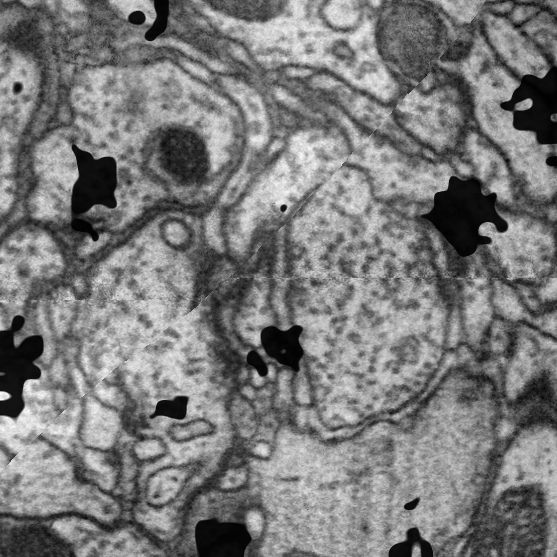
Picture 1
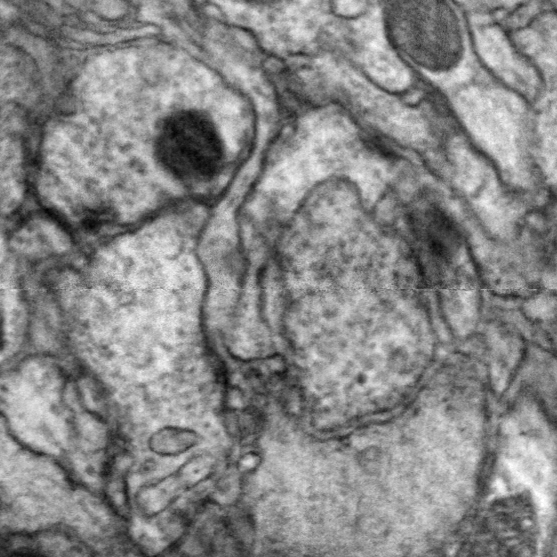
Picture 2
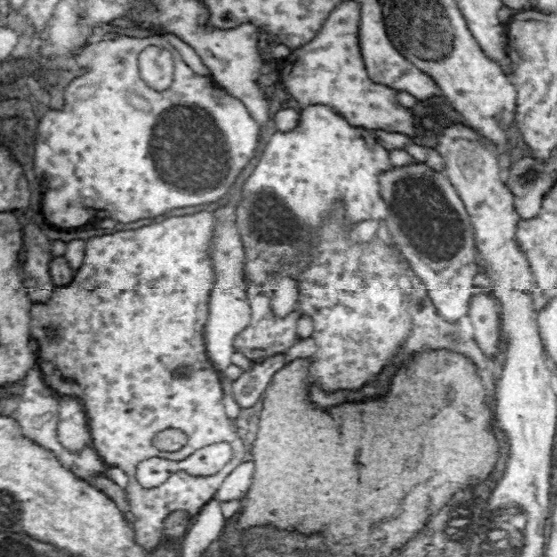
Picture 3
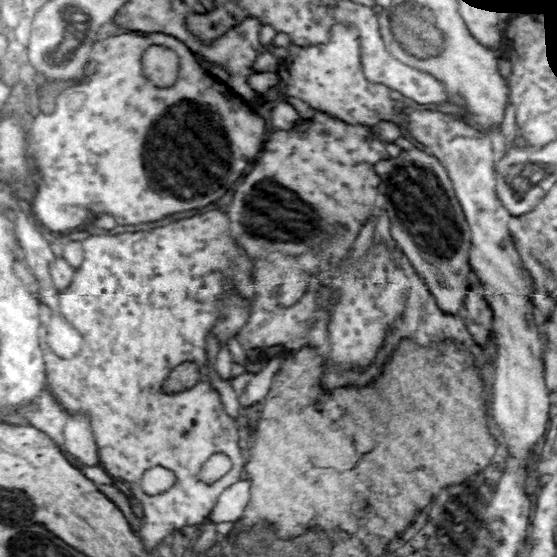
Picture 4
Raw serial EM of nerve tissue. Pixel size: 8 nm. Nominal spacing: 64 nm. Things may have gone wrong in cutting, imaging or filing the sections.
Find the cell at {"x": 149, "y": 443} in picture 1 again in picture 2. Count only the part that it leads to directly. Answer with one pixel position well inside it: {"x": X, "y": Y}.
{"x": 122, "y": 462}

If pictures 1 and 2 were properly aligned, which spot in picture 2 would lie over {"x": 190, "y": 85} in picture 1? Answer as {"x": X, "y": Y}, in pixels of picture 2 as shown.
{"x": 201, "y": 74}

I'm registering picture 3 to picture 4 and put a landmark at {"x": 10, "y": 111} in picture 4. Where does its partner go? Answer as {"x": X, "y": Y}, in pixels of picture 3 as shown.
{"x": 16, "y": 108}

